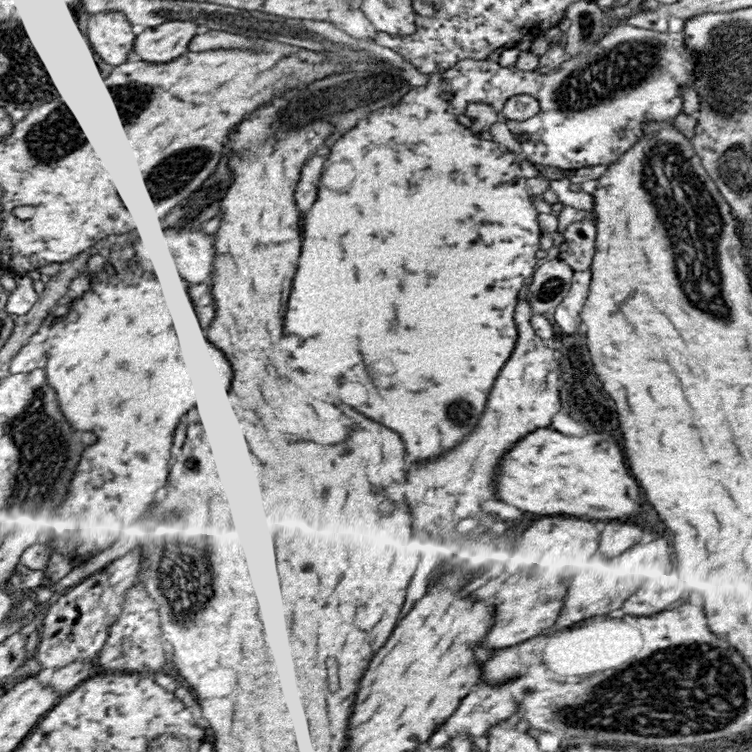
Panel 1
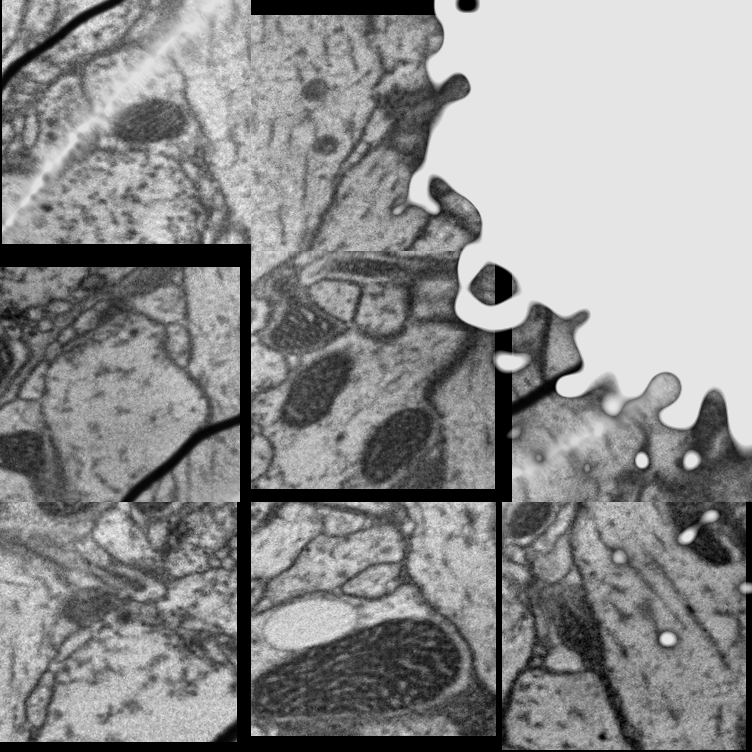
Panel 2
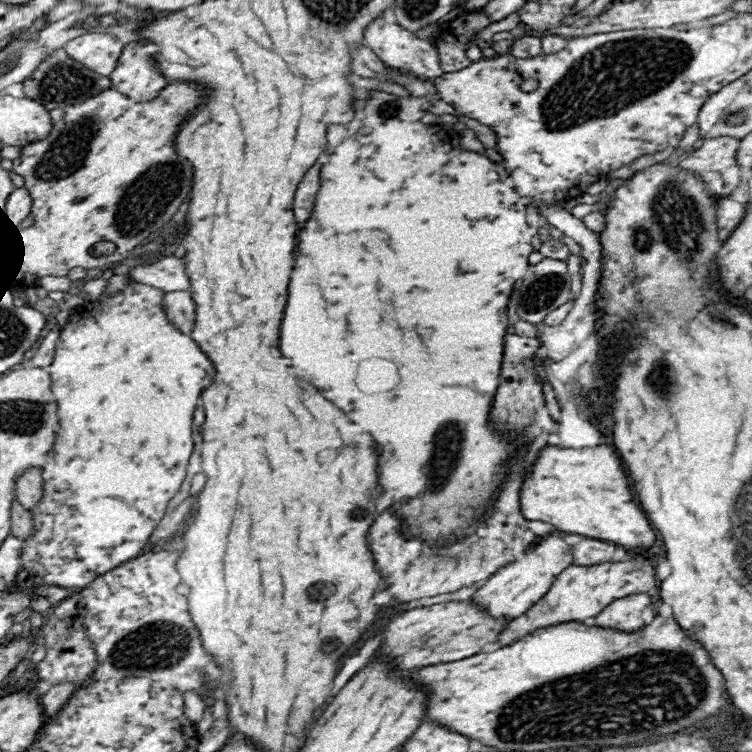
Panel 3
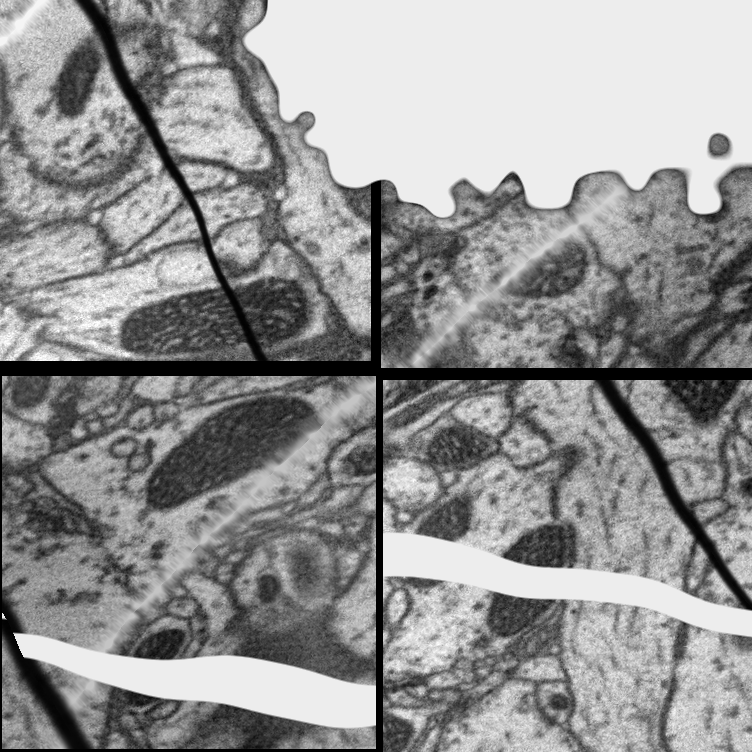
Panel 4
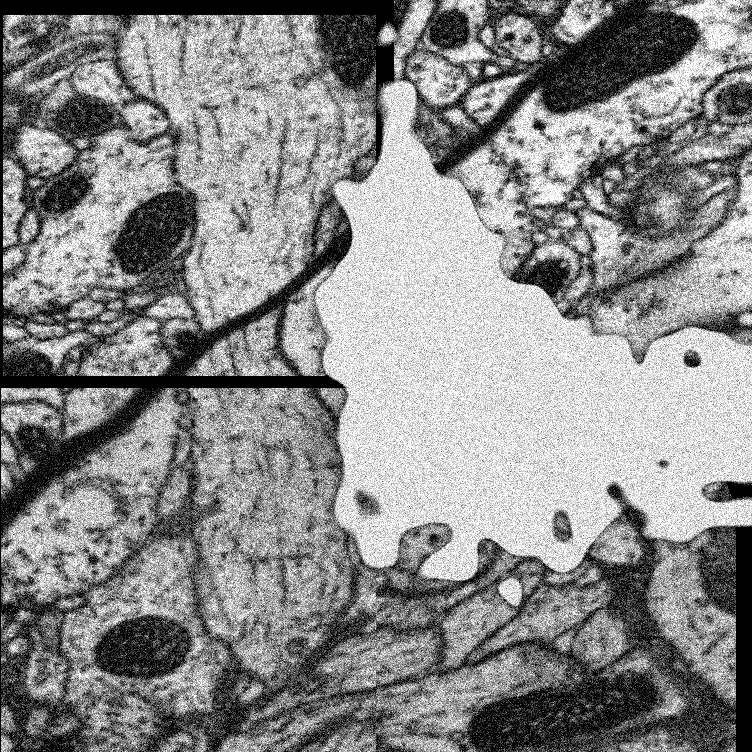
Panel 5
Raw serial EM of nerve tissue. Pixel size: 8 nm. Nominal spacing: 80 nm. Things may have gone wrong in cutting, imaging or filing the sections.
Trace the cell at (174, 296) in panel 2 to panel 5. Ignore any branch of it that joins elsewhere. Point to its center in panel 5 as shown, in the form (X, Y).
(175, 306)

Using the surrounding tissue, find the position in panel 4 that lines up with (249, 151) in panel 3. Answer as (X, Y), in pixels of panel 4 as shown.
(641, 513)

